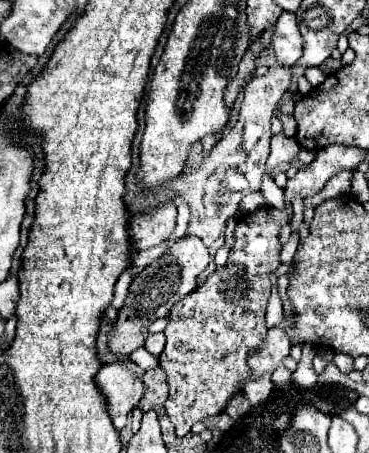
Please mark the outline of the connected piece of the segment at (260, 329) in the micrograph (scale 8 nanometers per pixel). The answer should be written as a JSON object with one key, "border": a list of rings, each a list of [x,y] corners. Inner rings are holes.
{"border":[[[258,209],[252,213],[246,213],[238,219],[234,229],[234,239],[238,245],[238,257],[232,257],[232,261],[224,267],[218,267],[208,279],[192,293],[182,297],[168,315],[168,325],[164,329],[166,335],[166,347],[160,355],[160,367],[168,375],[170,395],[166,399],[166,415],[176,427],[176,435],[184,437],[190,427],[200,421],[206,415],[218,415],[224,413],[230,405],[232,397],[242,393],[242,387],[246,381],[252,379],[250,367],[248,367],[248,355],[258,351],[266,341],[266,305],[270,297],[270,273],[278,269],[280,265],[280,227],[290,221],[290,213],[278,211],[278,209]]]}

